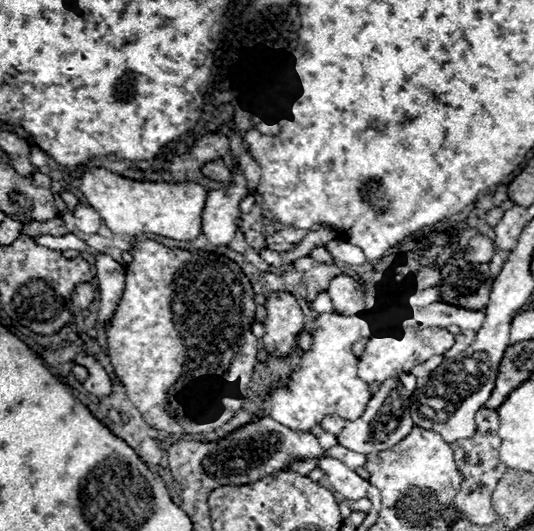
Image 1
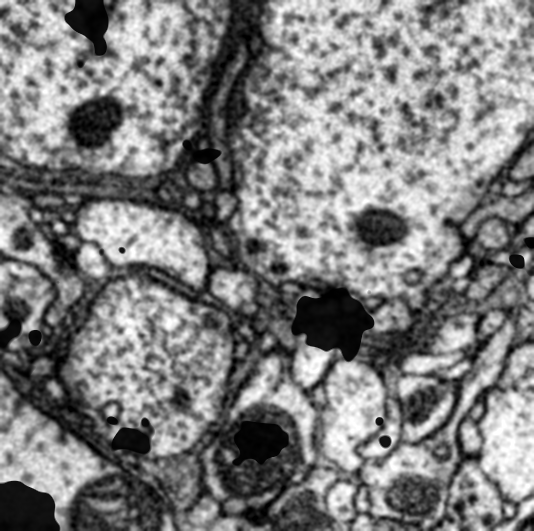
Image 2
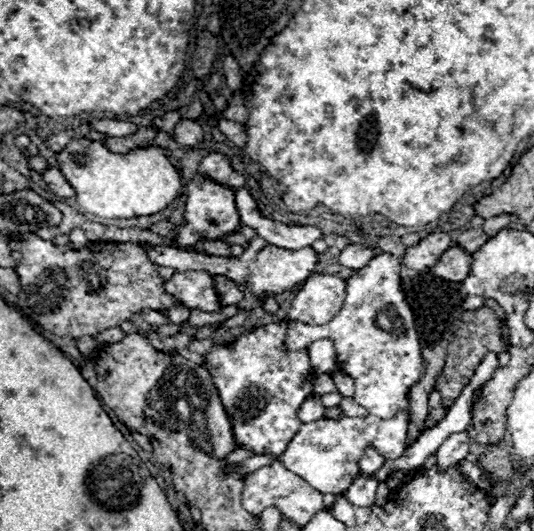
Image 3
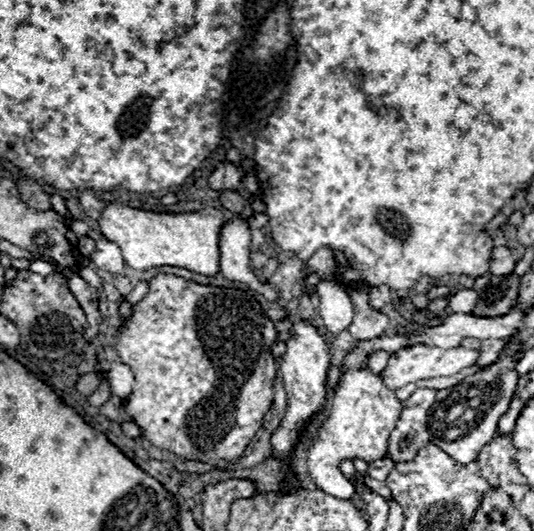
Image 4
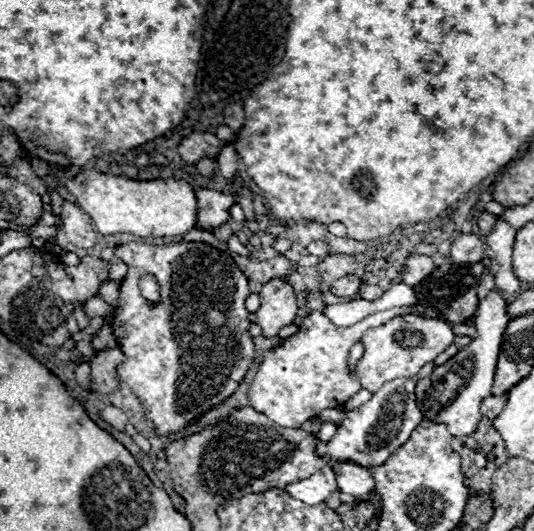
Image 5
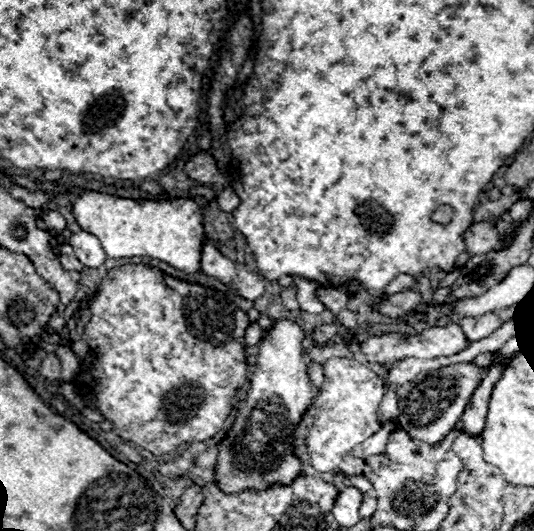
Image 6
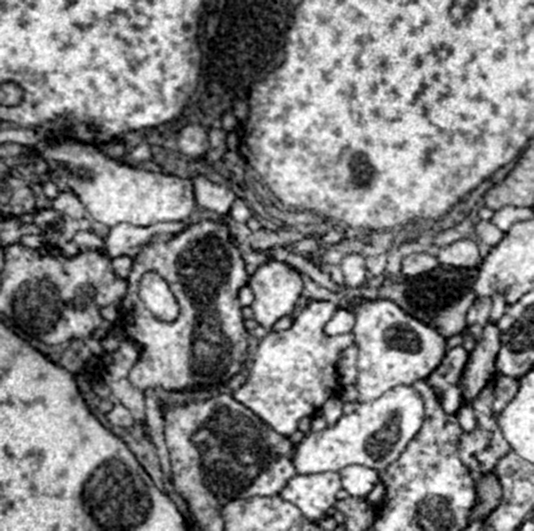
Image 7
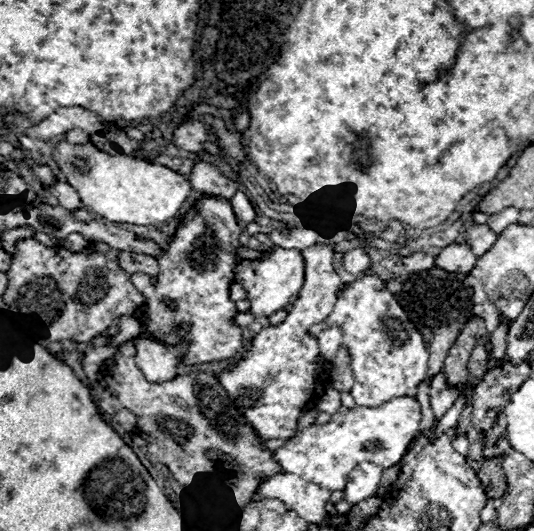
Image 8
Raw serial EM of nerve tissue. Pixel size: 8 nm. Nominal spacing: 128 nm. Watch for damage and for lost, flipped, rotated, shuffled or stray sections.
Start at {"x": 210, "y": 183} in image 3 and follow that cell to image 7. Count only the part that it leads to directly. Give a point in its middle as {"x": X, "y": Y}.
{"x": 208, "y": 344}

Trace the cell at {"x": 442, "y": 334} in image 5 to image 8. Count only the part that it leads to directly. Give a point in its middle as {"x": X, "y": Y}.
{"x": 389, "y": 356}

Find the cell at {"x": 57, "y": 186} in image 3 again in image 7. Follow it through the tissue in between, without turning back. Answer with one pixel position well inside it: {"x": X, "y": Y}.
{"x": 68, "y": 203}

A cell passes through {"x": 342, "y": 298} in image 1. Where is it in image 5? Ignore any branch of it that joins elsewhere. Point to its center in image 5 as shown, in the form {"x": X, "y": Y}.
{"x": 350, "y": 286}

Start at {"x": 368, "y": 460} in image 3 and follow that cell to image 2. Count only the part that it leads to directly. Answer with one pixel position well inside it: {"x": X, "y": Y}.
{"x": 341, "y": 501}

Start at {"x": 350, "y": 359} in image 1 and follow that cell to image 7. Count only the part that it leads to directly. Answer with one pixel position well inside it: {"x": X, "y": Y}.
{"x": 295, "y": 371}

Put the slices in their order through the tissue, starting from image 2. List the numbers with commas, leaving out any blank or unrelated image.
2, 6, 4, 1, 5, 7, 8, 3

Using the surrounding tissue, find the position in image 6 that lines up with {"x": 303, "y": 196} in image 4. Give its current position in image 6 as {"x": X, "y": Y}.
{"x": 278, "y": 179}

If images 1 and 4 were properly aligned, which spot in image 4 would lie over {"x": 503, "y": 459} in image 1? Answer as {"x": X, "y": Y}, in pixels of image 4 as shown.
{"x": 528, "y": 471}

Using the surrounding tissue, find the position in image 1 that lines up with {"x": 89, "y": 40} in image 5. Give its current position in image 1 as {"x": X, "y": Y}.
{"x": 104, "y": 30}

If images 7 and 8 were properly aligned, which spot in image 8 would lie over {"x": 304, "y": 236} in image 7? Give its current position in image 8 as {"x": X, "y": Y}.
{"x": 304, "y": 236}

